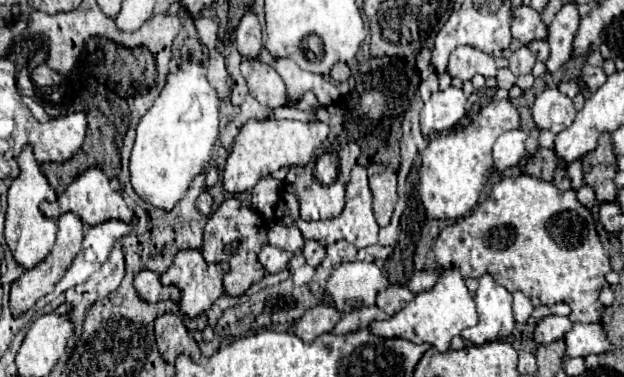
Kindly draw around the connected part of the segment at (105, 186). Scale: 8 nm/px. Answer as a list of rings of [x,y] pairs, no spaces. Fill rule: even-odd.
[[[94,166],[94,168],[88,168],[82,176],[78,176],[62,196],[58,196],[56,202],[52,204],[42,204],[40,206],[40,212],[48,218],[60,218],[62,214],[66,212],[74,212],[84,224],[92,226],[92,224],[102,224],[104,220],[122,220],[122,222],[130,222],[132,220],[132,212],[128,210],[128,206],[124,204],[122,196],[118,192],[114,192],[110,188],[110,180],[104,176],[104,172]]]

